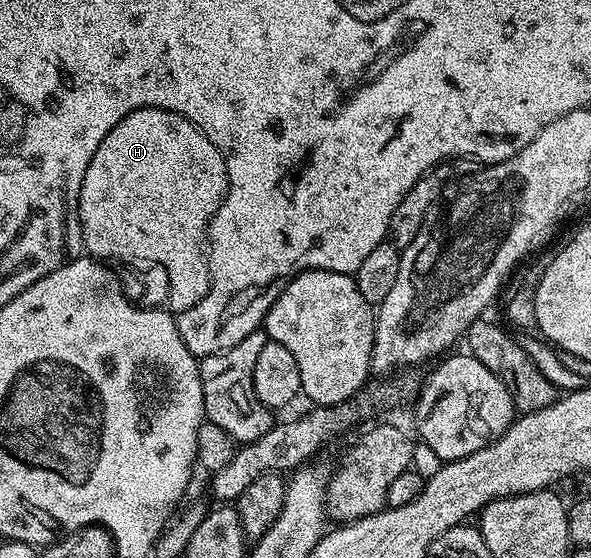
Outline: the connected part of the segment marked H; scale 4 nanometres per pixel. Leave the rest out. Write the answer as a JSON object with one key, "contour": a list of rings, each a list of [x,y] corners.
{"contour":[[[135,109],[126,119],[119,121],[98,143],[98,151],[94,151],[94,159],[90,159],[90,165],[86,167],[86,175],[82,179],[82,187],[78,195],[78,215],[80,216],[80,226],[82,227],[82,239],[84,249],[93,258],[98,255],[104,257],[152,257],[157,261],[164,261],[168,272],[172,275],[172,306],[177,315],[185,313],[194,303],[198,303],[206,295],[210,284],[208,275],[208,262],[206,260],[206,242],[208,240],[208,224],[212,222],[212,217],[218,211],[218,207],[224,202],[224,197],[228,195],[228,168],[224,162],[224,157],[210,143],[210,139],[194,123],[190,123],[182,114],[171,113],[168,109]]]}

